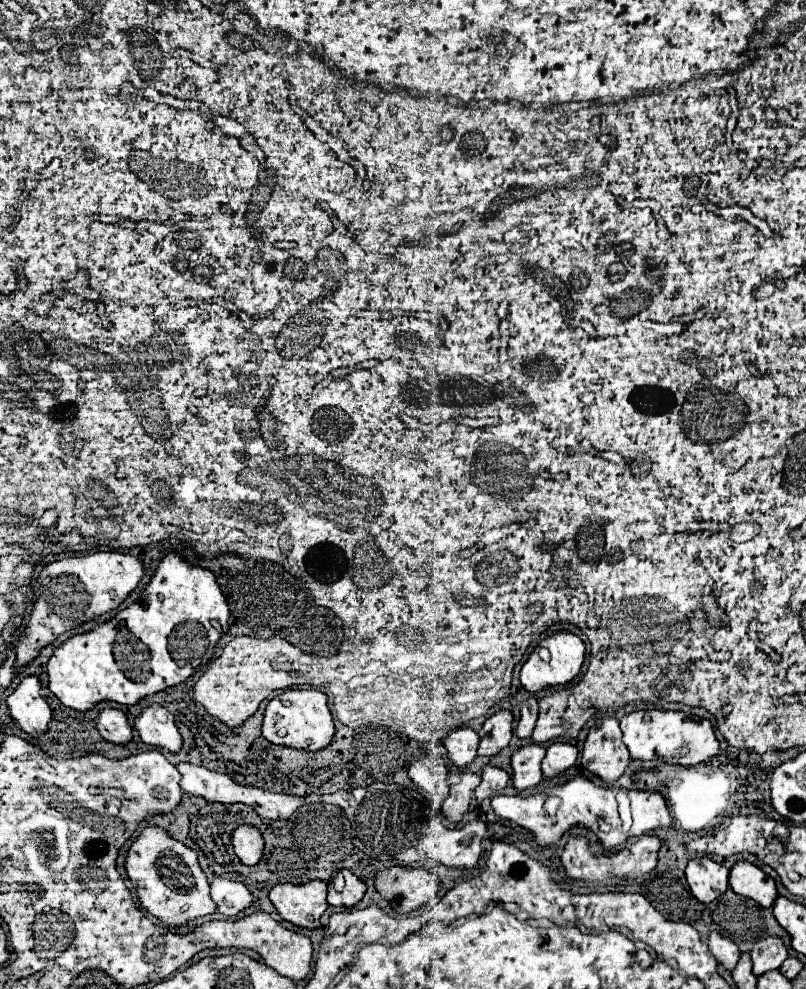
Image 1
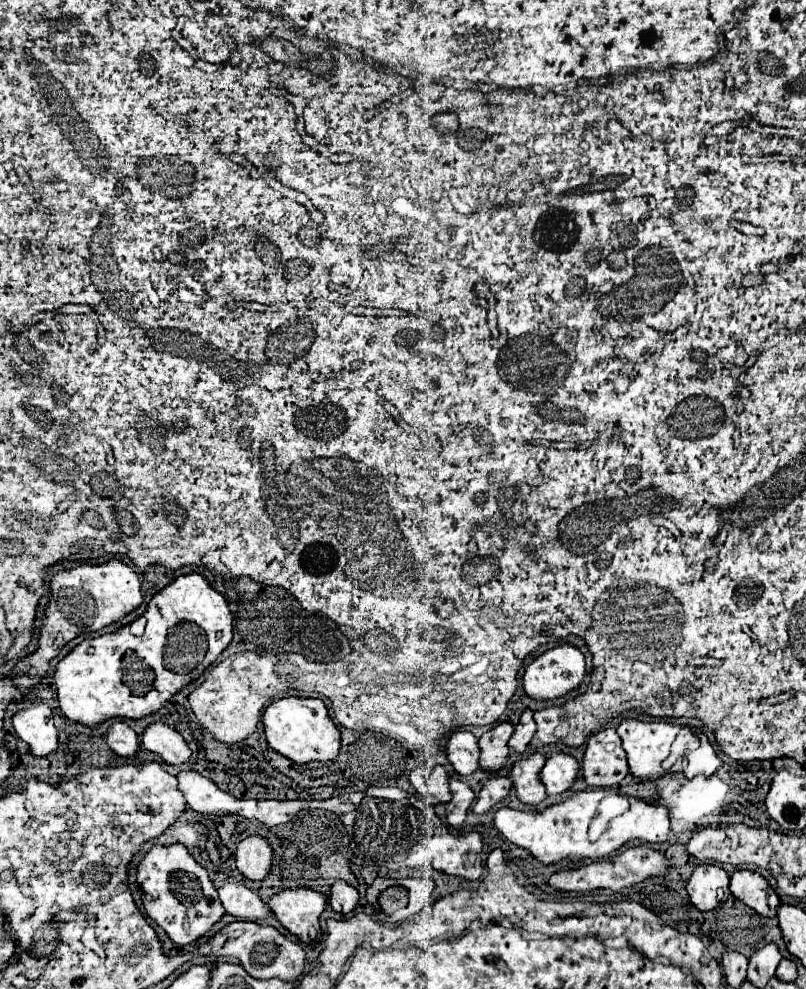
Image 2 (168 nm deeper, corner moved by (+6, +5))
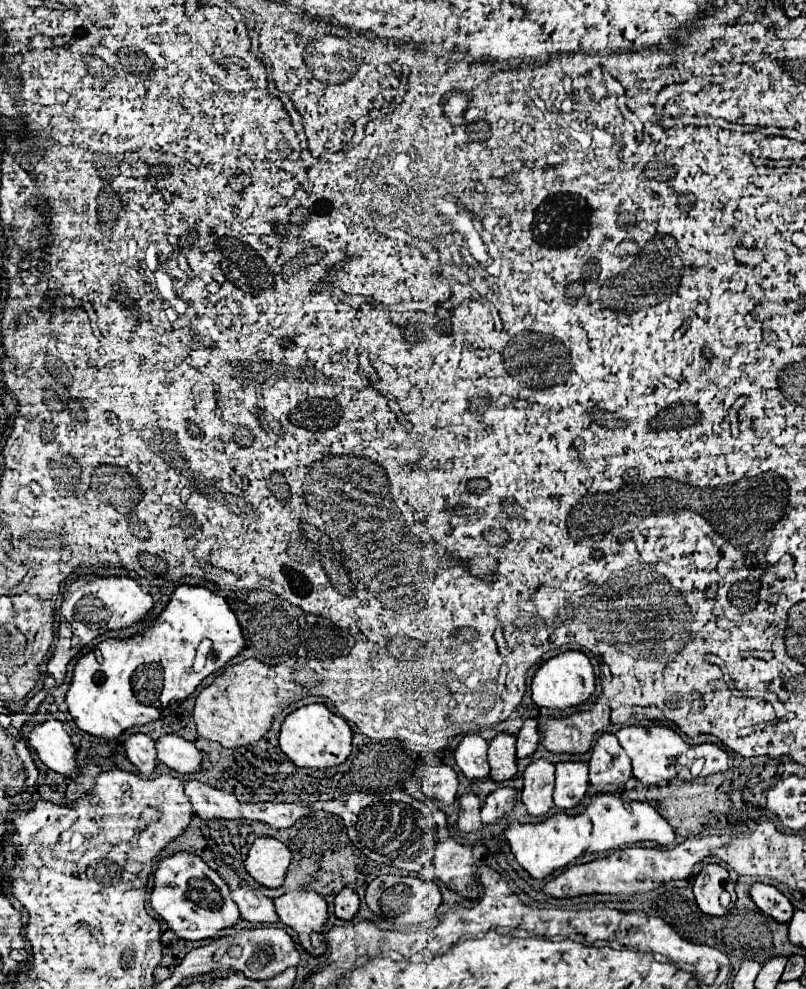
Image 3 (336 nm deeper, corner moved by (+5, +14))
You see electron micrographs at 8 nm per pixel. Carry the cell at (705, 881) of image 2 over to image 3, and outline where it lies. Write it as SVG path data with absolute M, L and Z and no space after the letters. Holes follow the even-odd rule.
M704 864L700 874L694 878L692 890L696 896L698 908L710 916L726 914L726 908L720 904L720 892L722 890L730 892L732 898L736 898L730 874L720 864Z

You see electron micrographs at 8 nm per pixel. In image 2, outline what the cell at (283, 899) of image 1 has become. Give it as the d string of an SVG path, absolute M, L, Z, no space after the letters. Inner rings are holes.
M309 889L281 891L271 897L269 909L275 913L277 921L303 943L309 943L309 927L319 925L319 917L325 909L325 897Z

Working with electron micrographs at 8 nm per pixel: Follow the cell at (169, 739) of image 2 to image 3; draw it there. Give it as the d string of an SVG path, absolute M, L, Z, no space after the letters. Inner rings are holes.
M164 734L156 740L156 752L158 760L164 762L168 768L180 772L180 774L192 774L200 768L200 752L196 746L188 740L184 740L178 734Z

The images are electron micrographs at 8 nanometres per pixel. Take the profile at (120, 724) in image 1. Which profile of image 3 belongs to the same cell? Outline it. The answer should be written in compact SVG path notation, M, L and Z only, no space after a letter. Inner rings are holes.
M132 734L124 740L124 750L128 760L146 776L154 772L154 766L158 762L154 740L150 740L146 734Z

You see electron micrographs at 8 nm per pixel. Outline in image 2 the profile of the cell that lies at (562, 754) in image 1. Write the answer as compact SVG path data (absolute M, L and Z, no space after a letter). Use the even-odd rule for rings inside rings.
M555 753L553 757L547 759L541 771L541 781L547 787L547 795L559 795L573 787L577 775L579 775L579 763L571 755Z

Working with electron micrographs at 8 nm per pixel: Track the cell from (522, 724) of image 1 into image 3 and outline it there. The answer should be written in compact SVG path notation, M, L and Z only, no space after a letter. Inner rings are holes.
M528 718L524 722L524 726L520 728L518 736L516 736L516 750L518 750L518 758L526 758L530 756L536 746L538 746L538 722L534 718Z

